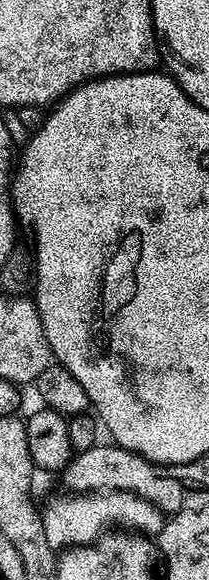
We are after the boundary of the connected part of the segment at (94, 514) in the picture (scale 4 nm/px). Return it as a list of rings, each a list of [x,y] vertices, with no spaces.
[[[99,491],[62,496],[66,497],[56,498],[47,509],[41,510],[44,535],[48,535],[48,543],[52,543],[55,551],[73,549],[75,545],[90,545],[110,526],[122,531],[141,531],[146,535],[156,535],[164,524],[162,510],[148,503],[148,499],[140,499],[131,493]]]

